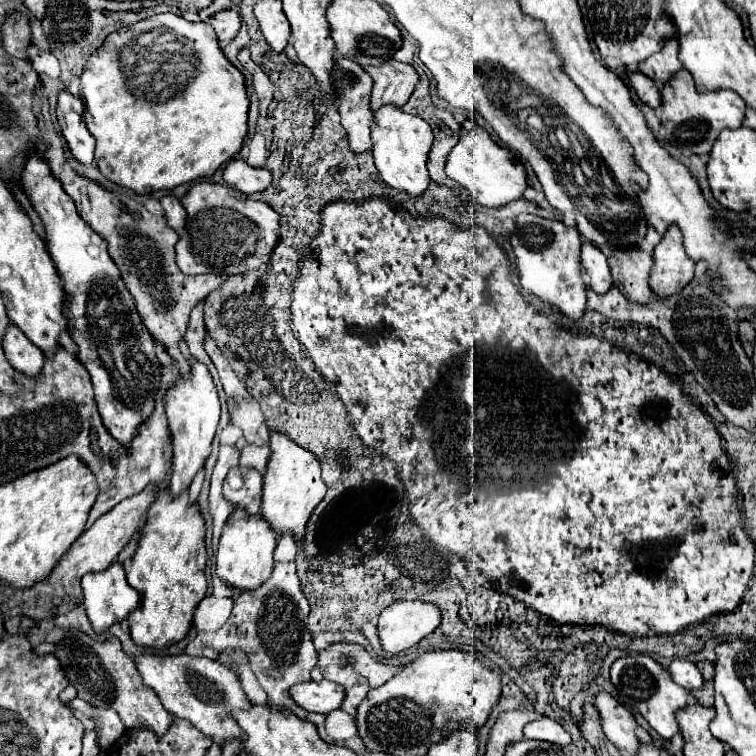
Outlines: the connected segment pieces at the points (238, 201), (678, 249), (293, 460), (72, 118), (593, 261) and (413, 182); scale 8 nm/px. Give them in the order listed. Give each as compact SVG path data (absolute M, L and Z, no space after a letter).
M231 160L225 166L223 182L227 186L197 182L181 198L189 218L175 250L177 264L185 274L233 276L257 270L261 264L269 262L271 252L277 246L279 214L269 204L247 198L249 194L263 192L271 184L271 172L265 168L251 168L245 160Z
M671 226L663 240L653 250L651 292L657 298L669 298L683 290L695 272L695 262L683 250L683 236L677 226Z
M277 430L269 432L269 448L271 456L267 462L267 472L263 476L261 516L271 524L277 534L291 532L295 538L303 538L309 514L323 500L327 490L321 480L321 464L315 454Z
M155 14L155 16L145 18L145 20L129 26L129 28L123 28L119 32L109 34L107 40L103 42L103 46L93 52L93 56L87 60L87 64L83 68L81 98L77 98L77 96L69 94L67 90L63 90L59 94L59 104L57 104L57 122L61 126L61 134L67 140L67 146L71 150L73 158L81 164L93 164L93 146L95 146L95 164L101 170L101 174L107 180L111 180L113 184L129 188L135 194L149 194L149 192L155 192L155 190L173 190L179 184L213 176L223 162L227 162L231 156L235 156L241 150L241 144L243 144L245 134L247 134L249 98L245 94L243 74L223 56L211 26L207 26L203 22L187 22L187 20L179 18L177 14Z
M583 244L581 248L581 266L589 274L589 288L597 294L607 294L613 286L613 278L609 272L607 258L597 246Z
M385 104L373 112L375 126L371 128L371 142L373 142L373 158L381 178L397 190L405 190L411 196L419 196L429 186L427 174L427 156L433 144L433 130L431 126L413 114L403 112L393 104Z

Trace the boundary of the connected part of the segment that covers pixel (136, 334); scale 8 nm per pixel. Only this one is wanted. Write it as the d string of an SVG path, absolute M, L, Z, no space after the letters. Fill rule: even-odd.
M27 158L23 186L27 186L27 198L43 220L49 254L63 280L67 294L63 314L69 322L69 334L79 348L77 358L91 374L101 420L107 432L129 448L131 440L139 434L139 426L153 414L155 394L161 386L155 342L135 308L133 296L121 280L119 268L107 254L107 244L79 218L75 204L59 190L59 182L47 174L47 166L43 166L39 158ZM131 362L137 364L137 370L131 370Z

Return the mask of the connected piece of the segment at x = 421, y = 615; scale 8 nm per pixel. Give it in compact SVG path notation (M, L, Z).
M419 600L395 602L377 618L381 648L387 654L399 654L431 634L439 624L441 614L437 606Z

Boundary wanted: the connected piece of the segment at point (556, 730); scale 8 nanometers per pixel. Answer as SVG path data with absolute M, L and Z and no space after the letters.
M547 716L527 724L525 726L525 738L545 740L545 742L553 742L553 744L559 744L559 746L569 746L571 744L569 732L557 720L547 718Z

